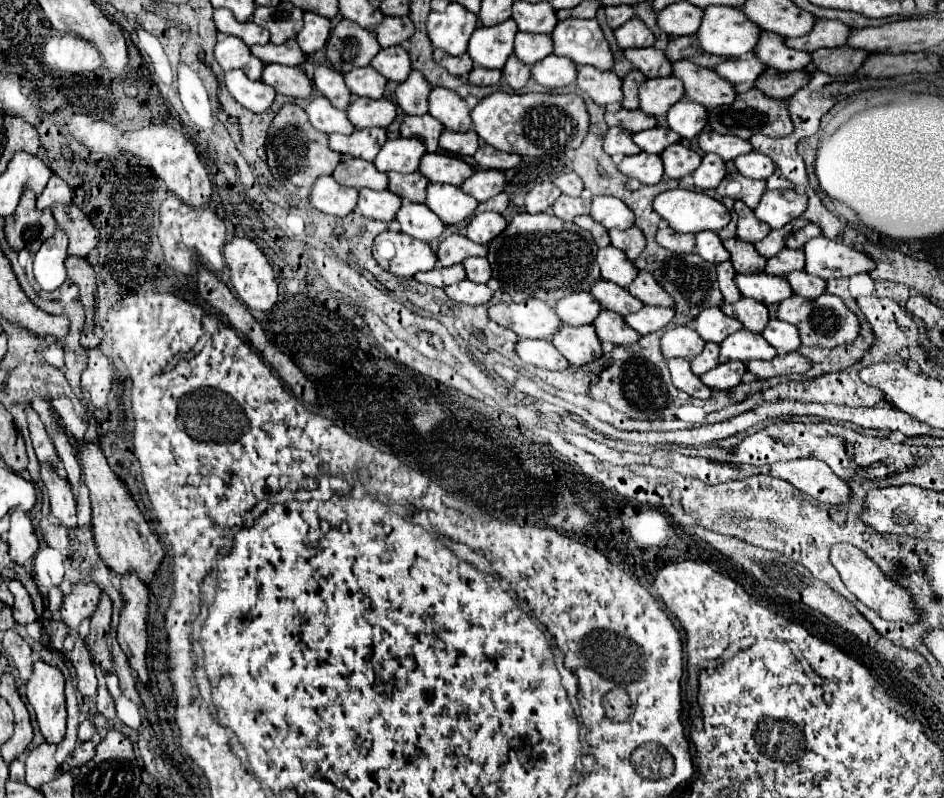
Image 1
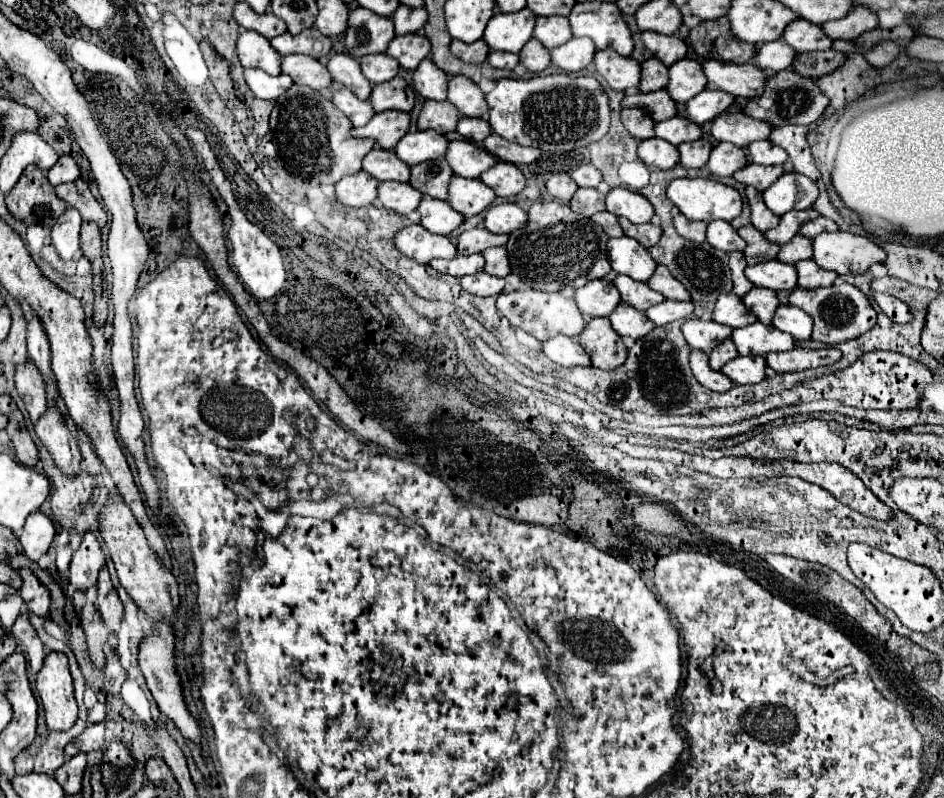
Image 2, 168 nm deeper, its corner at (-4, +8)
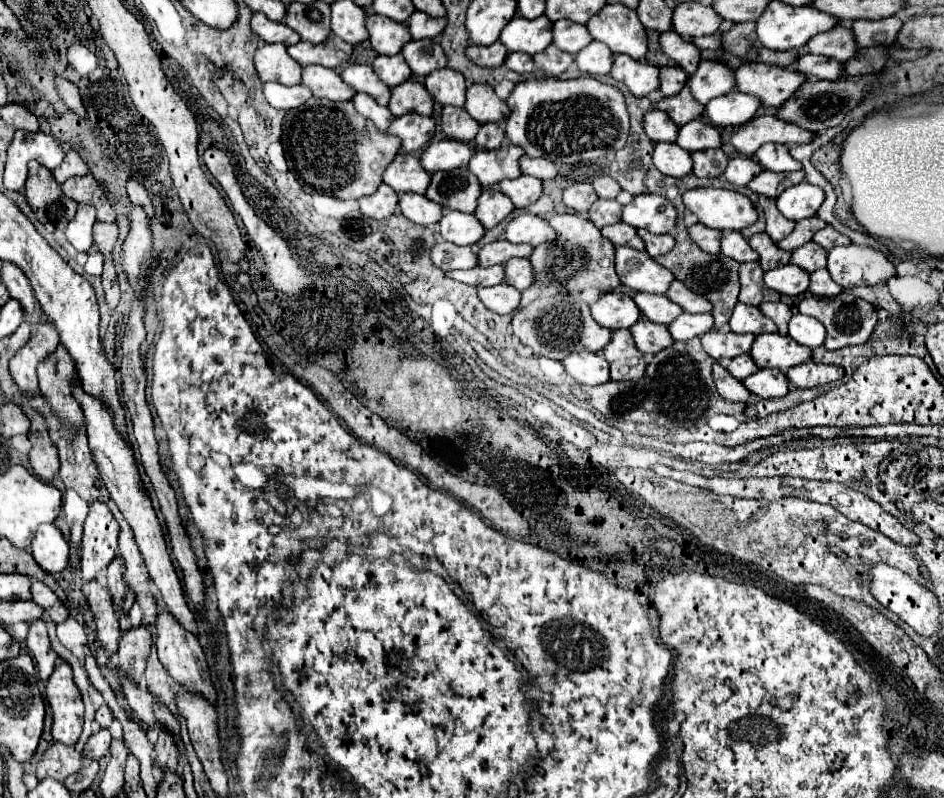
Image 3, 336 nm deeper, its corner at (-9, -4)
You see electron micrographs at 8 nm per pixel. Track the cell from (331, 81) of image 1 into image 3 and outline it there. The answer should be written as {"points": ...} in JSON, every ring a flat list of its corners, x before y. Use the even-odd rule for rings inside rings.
{"points":[[351,64,341,72,341,78,351,88,355,88,355,92,371,94,379,102,379,106,387,106,391,90,377,78,369,64]]}

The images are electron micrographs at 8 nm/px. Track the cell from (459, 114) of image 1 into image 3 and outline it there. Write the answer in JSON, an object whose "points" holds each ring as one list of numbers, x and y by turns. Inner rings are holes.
{"points":[[473,84,467,88,465,110,479,124,505,122,505,118,509,116,509,108,507,108,505,100,497,98,493,88,483,86,483,84]]}

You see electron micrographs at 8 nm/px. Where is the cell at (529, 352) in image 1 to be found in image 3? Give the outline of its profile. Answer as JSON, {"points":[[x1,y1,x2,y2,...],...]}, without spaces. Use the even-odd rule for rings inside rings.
{"points":[[571,352,563,360,563,366,565,366,565,372,581,384,597,386,609,380,609,364,601,354,595,354,595,352]]}

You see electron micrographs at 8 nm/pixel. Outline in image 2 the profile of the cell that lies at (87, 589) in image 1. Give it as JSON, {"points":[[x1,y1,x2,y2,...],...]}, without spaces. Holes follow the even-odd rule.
{"points":[[86,532,82,536,80,548,74,552,70,562,70,574,68,574,70,584,86,590,88,586,96,584,98,572,104,564,106,564,106,558,98,544,98,538,92,532]]}

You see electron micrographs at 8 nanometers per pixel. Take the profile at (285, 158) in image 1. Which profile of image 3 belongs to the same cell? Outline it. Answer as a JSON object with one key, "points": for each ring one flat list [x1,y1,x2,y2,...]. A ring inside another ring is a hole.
{"points":[[311,98,285,114,281,144,289,170,307,194,327,194,345,200,373,194,381,184,385,166,401,146,399,138,379,132,369,120,359,116,351,102,321,98]]}

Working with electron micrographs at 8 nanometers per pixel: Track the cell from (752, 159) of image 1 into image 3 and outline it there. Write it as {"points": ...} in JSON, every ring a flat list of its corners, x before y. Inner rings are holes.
{"points":[[765,144,755,154,757,162,771,172,793,172,799,170,799,162,793,160,783,144]]}

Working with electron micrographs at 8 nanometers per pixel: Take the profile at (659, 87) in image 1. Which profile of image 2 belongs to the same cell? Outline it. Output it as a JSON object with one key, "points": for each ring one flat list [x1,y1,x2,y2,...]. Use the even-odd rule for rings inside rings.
{"points":[[682,58,670,66,670,82,666,90,674,98,674,102,688,102,696,94,706,88,706,76,702,64,692,58]]}

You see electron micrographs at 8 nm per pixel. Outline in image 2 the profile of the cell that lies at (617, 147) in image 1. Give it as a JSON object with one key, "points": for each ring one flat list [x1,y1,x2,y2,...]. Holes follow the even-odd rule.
{"points":[[624,108,622,118,626,122,628,132,634,138,638,138,638,140,654,138,654,120,646,110,642,110,642,108]]}

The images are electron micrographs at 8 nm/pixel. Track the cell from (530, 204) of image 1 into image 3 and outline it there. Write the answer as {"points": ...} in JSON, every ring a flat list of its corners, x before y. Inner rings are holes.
{"points":[[577,182,563,190,563,204,573,208,577,214,587,214,589,206,597,200,597,194,593,192,589,182]]}

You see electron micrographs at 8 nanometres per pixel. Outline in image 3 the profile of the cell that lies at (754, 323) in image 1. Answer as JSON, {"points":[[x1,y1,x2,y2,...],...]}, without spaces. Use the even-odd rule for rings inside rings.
{"points":[[765,302,765,304,759,306,759,310,761,310,767,318,771,318,771,320,775,322,777,332,779,332,781,336,787,334,787,322,789,322,789,318,791,318,791,310,789,310,787,304,783,304,783,302]]}

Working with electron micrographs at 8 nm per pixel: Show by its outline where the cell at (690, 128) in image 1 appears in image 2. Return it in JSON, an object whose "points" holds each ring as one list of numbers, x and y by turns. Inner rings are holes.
{"points":[[702,90,698,96,688,100,686,110,688,118,696,124,704,124,708,120,714,120,720,116,724,110,728,110,734,104,734,96,724,92,724,90]]}

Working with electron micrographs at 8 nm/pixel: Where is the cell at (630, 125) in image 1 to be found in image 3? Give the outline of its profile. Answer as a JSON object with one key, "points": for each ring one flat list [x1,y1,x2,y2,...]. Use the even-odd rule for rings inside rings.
{"points":[[685,86,679,94,675,96,669,96,669,98,663,98,659,102,653,104,655,110,661,110,661,112,667,112,669,118,677,124,677,126,683,126,695,118,699,118,705,110,705,106,701,106,699,102,693,100,689,88]]}

